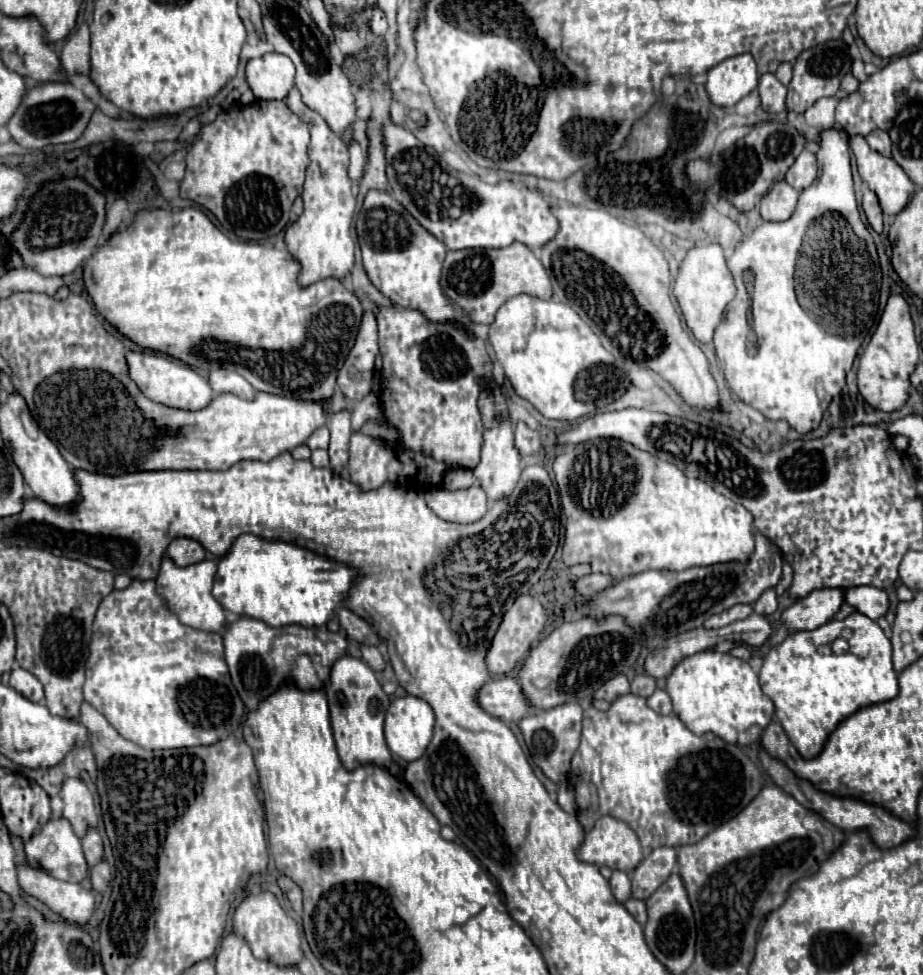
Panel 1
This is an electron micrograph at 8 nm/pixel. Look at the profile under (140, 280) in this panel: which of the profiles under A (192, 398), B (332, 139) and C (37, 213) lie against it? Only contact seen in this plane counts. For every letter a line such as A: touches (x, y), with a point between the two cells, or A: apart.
A: touches (180, 360)
B: touches (301, 269)
C: touches (87, 259)

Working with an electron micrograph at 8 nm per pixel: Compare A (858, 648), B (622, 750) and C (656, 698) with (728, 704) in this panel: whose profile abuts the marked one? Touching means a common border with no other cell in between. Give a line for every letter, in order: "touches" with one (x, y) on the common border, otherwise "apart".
A: touches (765, 693)
B: touches (708, 732)
C: touches (670, 699)

